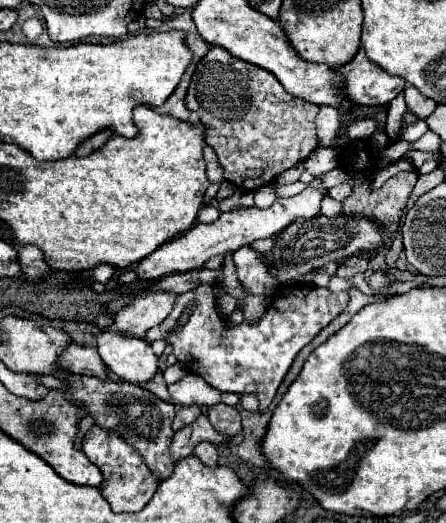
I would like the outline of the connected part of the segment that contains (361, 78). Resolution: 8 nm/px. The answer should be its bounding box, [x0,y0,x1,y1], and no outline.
[336,46,406,106]

